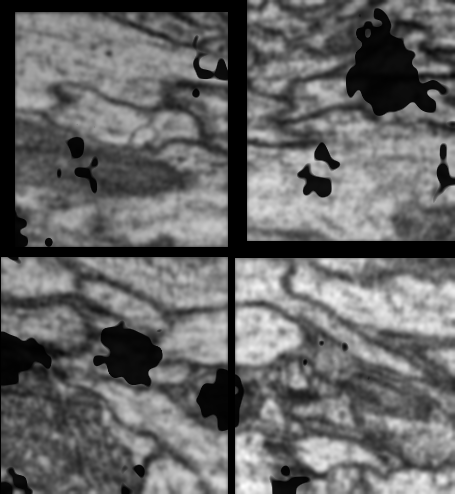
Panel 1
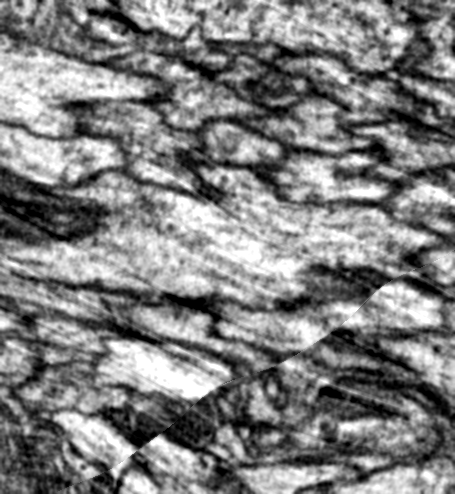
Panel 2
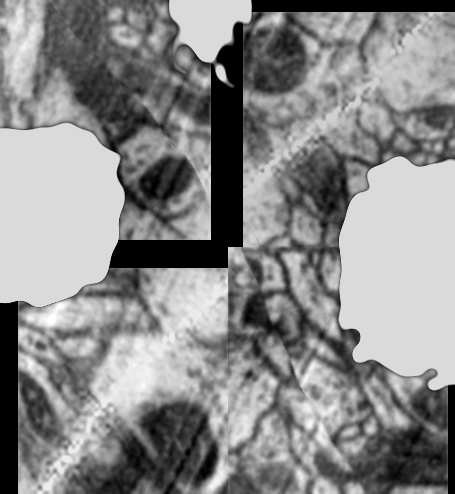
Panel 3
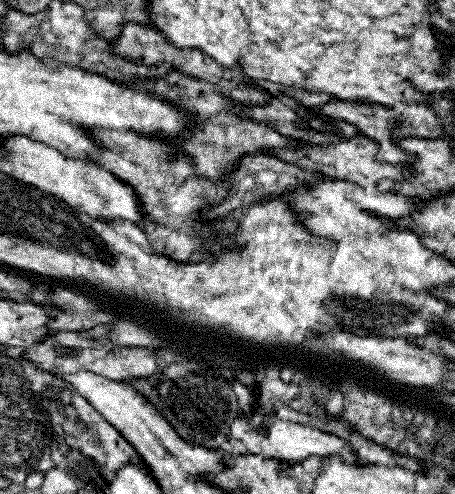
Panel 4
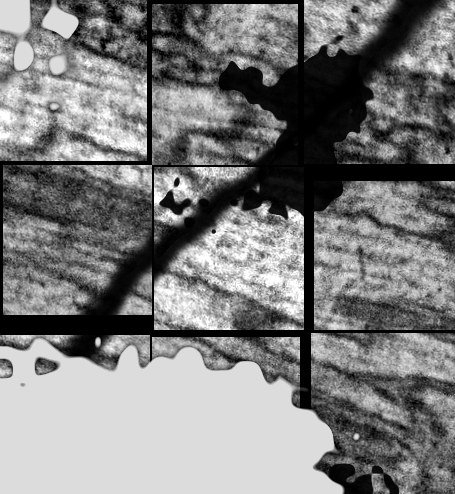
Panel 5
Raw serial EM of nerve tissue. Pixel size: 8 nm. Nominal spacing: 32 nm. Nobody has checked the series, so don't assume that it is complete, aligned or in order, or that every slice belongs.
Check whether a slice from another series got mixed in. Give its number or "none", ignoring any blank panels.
3

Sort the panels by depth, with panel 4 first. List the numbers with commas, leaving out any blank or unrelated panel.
4, 2, 1, 5

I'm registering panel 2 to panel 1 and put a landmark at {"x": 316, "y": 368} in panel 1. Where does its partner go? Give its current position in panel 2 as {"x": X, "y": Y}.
{"x": 282, "y": 389}

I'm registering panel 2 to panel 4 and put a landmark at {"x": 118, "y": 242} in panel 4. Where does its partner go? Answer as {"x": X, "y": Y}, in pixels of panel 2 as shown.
{"x": 95, "y": 196}

